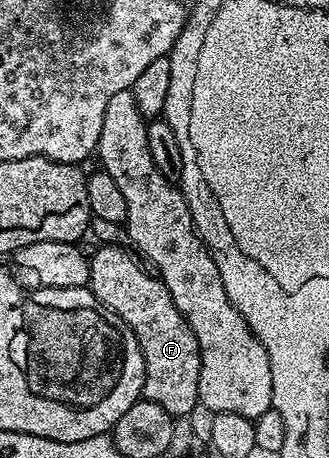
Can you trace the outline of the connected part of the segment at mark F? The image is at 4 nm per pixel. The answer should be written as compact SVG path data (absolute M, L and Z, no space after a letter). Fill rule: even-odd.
M100 245L96 252L90 255L90 281L88 287L102 301L102 305L109 307L138 337L138 345L142 349L142 357L146 361L146 377L144 378L143 398L154 401L154 405L162 405L166 413L174 417L191 416L192 410L197 410L200 398L198 397L198 373L200 372L200 346L184 319L183 313L174 305L166 285L151 270L143 271L136 264L137 256L124 247L110 247Z

